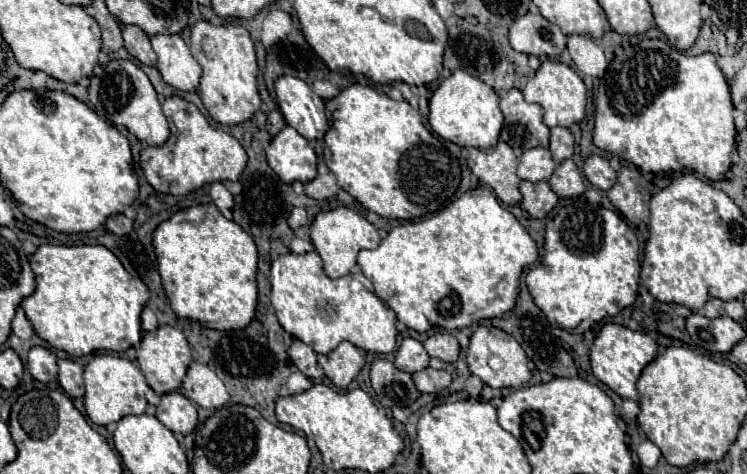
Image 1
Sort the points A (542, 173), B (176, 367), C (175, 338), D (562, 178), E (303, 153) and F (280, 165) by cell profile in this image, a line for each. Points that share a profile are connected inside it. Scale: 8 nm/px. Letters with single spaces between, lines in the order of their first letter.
A
B C
D
E F

